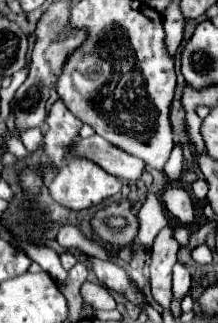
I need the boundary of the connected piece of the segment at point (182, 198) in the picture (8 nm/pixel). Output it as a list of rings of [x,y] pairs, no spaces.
[[[170,185],[162,191],[160,201],[166,211],[170,211],[170,215],[176,217],[182,225],[194,223],[194,202],[186,189]]]

